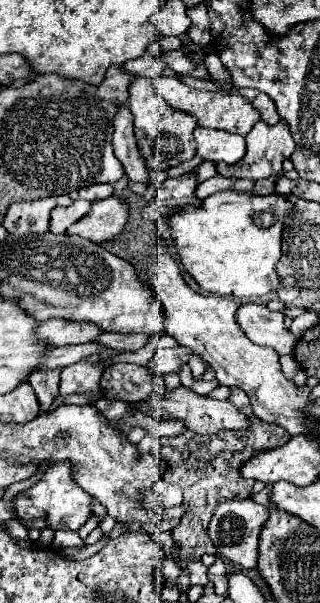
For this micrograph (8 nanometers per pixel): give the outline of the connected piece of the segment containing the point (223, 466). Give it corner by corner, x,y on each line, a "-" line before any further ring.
231,388
229,396
231,404
239,410
247,412
247,420
251,420
251,428
247,432
221,432
219,436
171,436
171,438
157,438
155,448
151,450
153,456
167,462
165,480
169,484
177,484
183,488
183,504
187,506
179,526
173,528
173,538
181,546
181,562
187,564
189,560
199,560
203,554
215,554
215,544
207,536
207,524
213,516
215,506
227,498
249,498
255,480
245,480
239,472
239,464
243,460
251,460
255,452
263,452
267,448
277,448
289,442
287,432
277,424
263,422
255,418
251,412
251,404
247,394
241,388

